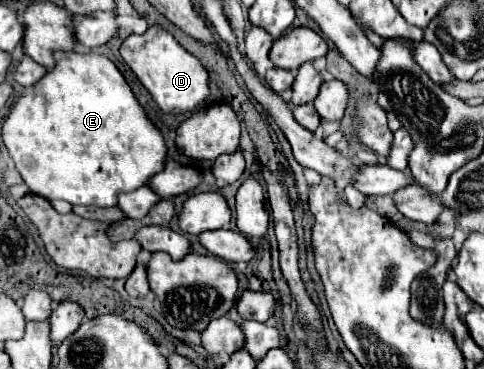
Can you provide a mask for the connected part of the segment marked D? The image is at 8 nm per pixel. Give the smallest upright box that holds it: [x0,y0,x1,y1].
[120,25,208,113]

